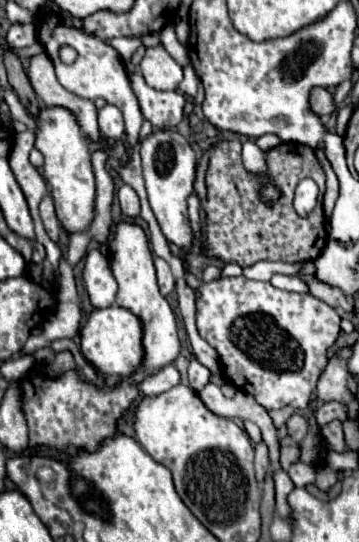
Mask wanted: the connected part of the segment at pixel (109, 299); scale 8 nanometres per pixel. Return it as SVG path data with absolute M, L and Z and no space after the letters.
M94 248L86 254L84 282L94 308L108 308L110 304L114 304L118 284L112 276L108 258L106 254L102 254L100 248Z

